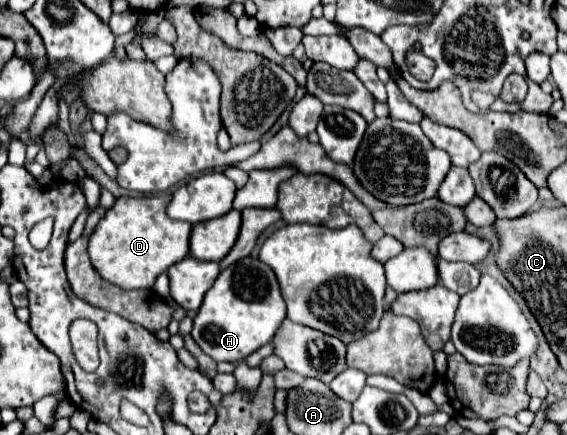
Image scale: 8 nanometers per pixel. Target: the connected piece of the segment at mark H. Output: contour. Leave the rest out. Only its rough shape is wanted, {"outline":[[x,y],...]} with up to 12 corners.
{"outline":[[247,256],[223,270],[191,336],[235,364],[285,314],[275,274]]}

